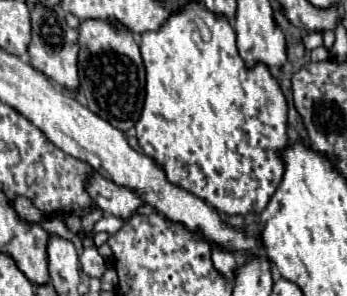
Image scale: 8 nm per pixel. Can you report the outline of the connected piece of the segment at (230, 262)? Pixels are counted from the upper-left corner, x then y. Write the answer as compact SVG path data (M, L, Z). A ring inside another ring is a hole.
M211 249L211 257L213 257L213 265L217 271L221 271L225 277L233 279L235 269L237 269L237 259L233 253L229 253L227 249Z

